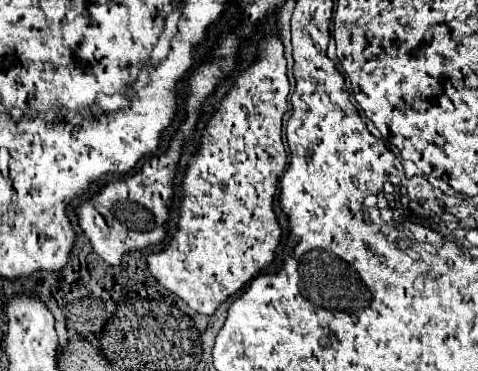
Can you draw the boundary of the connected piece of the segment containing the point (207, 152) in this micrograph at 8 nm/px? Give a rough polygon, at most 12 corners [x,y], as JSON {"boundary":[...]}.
{"boundary":[[272,34],[202,134],[150,274],[200,314],[274,260]]}

